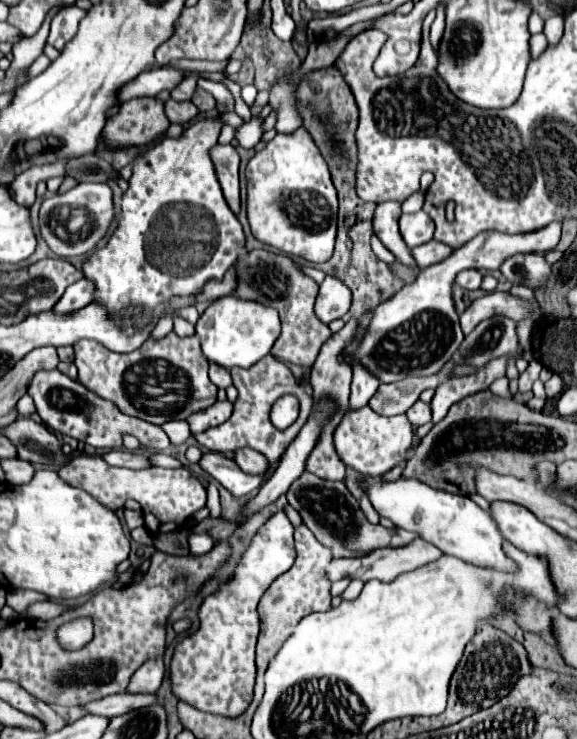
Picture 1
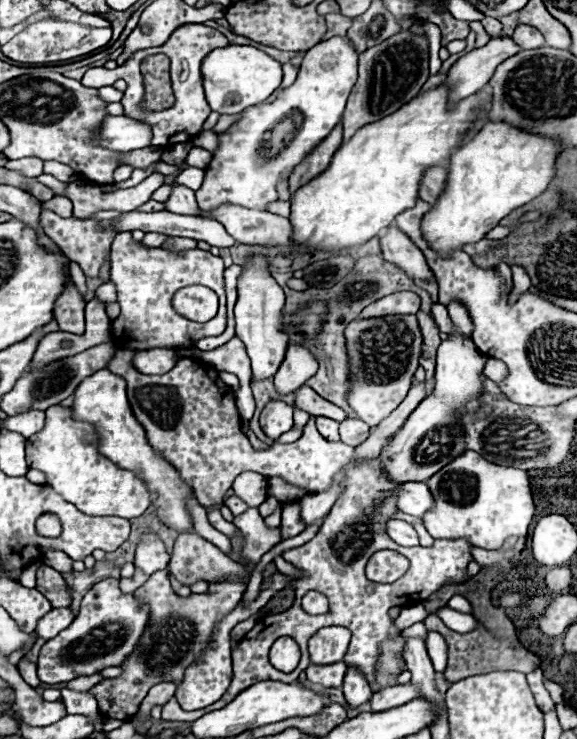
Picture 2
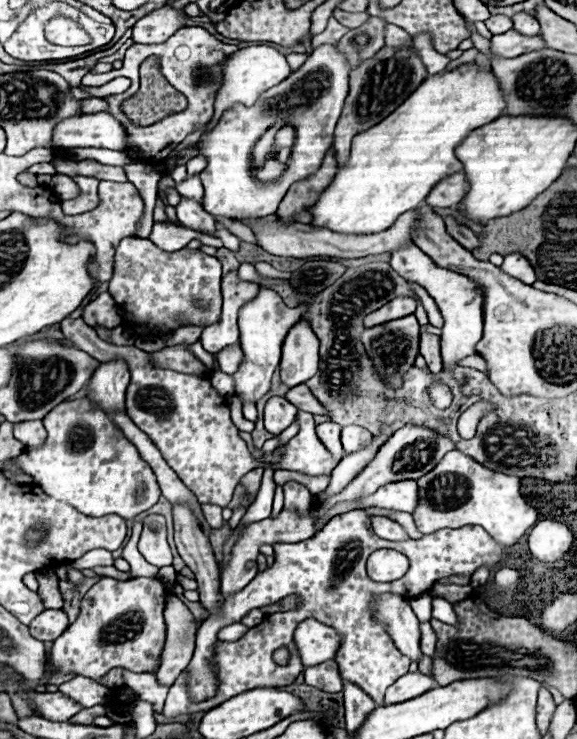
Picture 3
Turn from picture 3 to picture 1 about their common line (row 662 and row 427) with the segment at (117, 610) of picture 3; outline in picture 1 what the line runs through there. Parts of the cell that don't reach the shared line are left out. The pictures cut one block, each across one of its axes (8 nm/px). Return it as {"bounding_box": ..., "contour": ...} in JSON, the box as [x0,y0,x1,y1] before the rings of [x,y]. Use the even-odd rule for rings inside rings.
{"bounding_box":[28,370,170,450],"contour":[[[58,370],[36,372],[36,376],[32,378],[32,384],[28,384],[28,394],[32,396],[32,400],[36,404],[36,412],[46,426],[50,426],[54,432],[68,434],[76,440],[84,440],[86,444],[90,444],[98,450],[102,450],[102,448],[104,450],[120,450],[123,447],[124,434],[136,436],[140,440],[140,444],[150,446],[152,450],[164,450],[170,446],[170,440],[160,426],[152,426],[144,420],[122,414],[114,404],[110,404],[108,400],[90,392],[80,382],[70,380],[66,374],[62,374]]]}

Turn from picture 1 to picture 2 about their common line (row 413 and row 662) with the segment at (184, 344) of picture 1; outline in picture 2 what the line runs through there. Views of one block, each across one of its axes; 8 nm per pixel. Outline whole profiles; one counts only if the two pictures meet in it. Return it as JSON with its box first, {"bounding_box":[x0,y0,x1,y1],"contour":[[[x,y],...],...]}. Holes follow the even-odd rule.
{"bounding_box":[90,568,246,720],"contour":[[[167,568],[154,572],[146,584],[134,592],[134,596],[150,608],[148,626],[132,658],[124,660],[120,666],[122,674],[118,678],[106,678],[90,688],[90,694],[98,700],[98,708],[106,718],[126,720],[134,716],[148,690],[158,682],[174,682],[176,686],[182,684],[188,664],[194,664],[194,660],[204,654],[214,626],[236,608],[246,590],[240,582],[218,582],[210,584],[210,594],[190,594],[182,598],[172,592],[169,575]]]}

